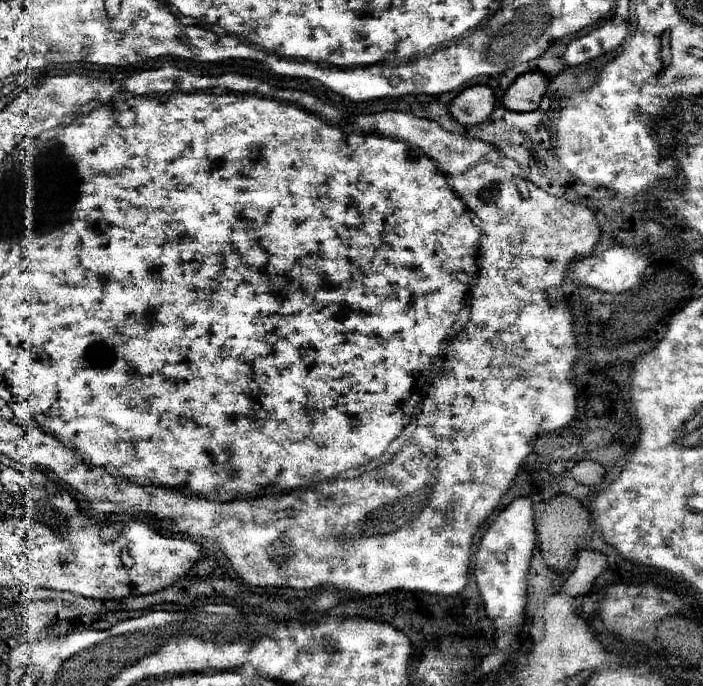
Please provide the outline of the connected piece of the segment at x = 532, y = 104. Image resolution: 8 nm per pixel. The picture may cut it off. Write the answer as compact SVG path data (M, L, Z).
M528 72L518 76L504 92L502 104L514 112L530 112L540 106L540 100L548 88L548 76L542 72Z

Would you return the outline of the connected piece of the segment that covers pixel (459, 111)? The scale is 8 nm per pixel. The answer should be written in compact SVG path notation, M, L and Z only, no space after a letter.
M470 86L452 100L450 112L456 118L456 122L464 126L474 126L484 122L494 112L494 104L496 104L496 98L492 88Z

